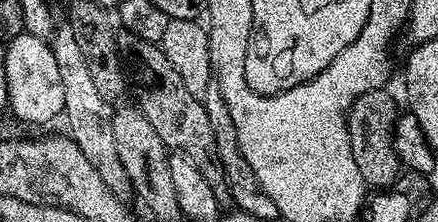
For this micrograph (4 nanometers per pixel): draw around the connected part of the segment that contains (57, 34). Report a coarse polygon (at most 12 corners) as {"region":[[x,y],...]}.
{"region":[[67,21],[51,46],[68,136],[120,200],[134,198],[111,109]]}

